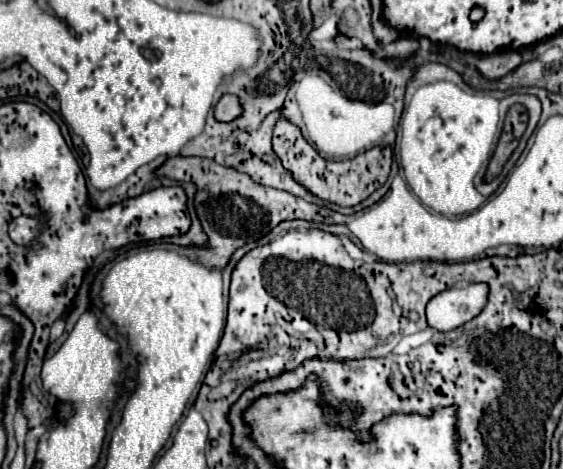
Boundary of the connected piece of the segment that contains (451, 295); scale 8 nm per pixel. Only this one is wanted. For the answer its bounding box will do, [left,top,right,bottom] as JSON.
[426,282,488,332]

